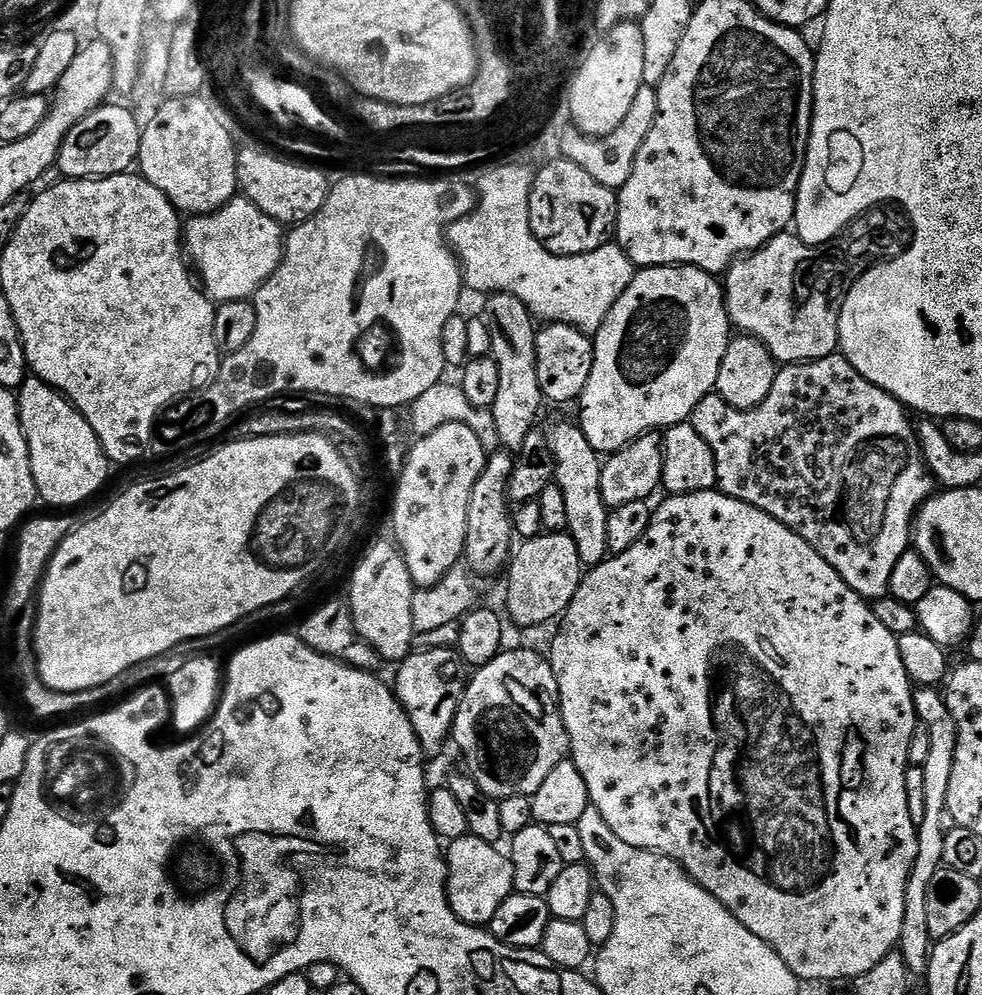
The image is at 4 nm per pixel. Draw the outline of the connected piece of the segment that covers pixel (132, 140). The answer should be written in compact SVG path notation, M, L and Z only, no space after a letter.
M105 103L96 108L62 142L60 159L58 161L58 172L61 177L70 180L101 180L104 176L122 176L129 171L128 168L137 163L140 158L140 134L142 131L141 121L136 121L136 116L128 108L123 108L120 104Z

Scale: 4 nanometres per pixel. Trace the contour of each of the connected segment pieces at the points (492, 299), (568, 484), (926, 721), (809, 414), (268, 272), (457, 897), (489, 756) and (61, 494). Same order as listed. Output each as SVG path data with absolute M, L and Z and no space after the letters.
M494 292L487 297L482 318L488 323L492 339L491 356L498 362L498 398L490 409L496 427L496 438L501 449L513 454L519 453L526 434L536 427L540 407L546 404L542 390L538 386L536 369L537 325L528 307L518 298L505 292Z
M579 423L556 424L552 432L547 433L548 445L552 447L552 461L556 464L554 482L562 490L562 498L566 502L566 522L568 535L574 538L574 546L578 546L578 558L585 569L594 568L609 555L606 542L606 522L610 509L602 502L602 456L586 442L586 434L580 429Z
M917 687L912 693L917 721L930 734L930 755L922 765L922 795L926 797L926 814L918 826L916 841L918 854L914 858L914 866L910 870L910 878L906 882L906 910L902 914L902 934L898 950L906 962L913 977L924 978L928 974L928 959L932 956L934 942L930 938L930 929L926 915L926 889L934 879L934 874L943 865L940 818L942 811L948 810L948 791L950 790L950 773L954 770L954 750L956 749L956 723L950 714L944 693L939 687Z
M833 354L821 360L811 360L805 364L786 364L777 371L774 386L770 394L756 408L735 408L730 406L719 394L702 398L692 411L690 423L702 438L706 438L706 446L714 450L716 463L716 482L719 491L730 498L738 498L766 514L770 514L778 522L782 522L794 534L798 534L814 551L821 556L865 601L873 602L889 595L890 574L894 574L894 566L898 566L898 558L909 551L912 544L912 522L920 507L934 494L934 481L924 457L920 454L920 442L916 439L913 421L908 421L909 413L900 401L886 390L874 386L842 354Z
M242 195L208 216L191 217L182 228L187 259L208 299L217 305L252 300L280 265L285 239L285 229L279 222L262 214L254 202Z
M474 835L463 836L451 841L446 848L448 866L448 901L452 913L464 924L473 926L491 925L498 906L513 895L512 865L509 857L499 852L496 844L488 844Z
M510 648L501 650L489 664L471 673L451 735L464 755L467 775L483 792L499 801L511 796L531 798L538 786L546 782L550 770L569 755L568 735L560 713L560 691L551 663L528 648Z
M29 375L20 383L16 392L16 405L20 415L22 434L26 438L26 446L30 454L30 466L36 483L36 495L41 501L53 504L56 510L72 510L75 504L88 500L108 480L110 461L104 447L98 442L98 434L82 418L80 411L68 401L58 390L54 390L46 382L36 376Z

